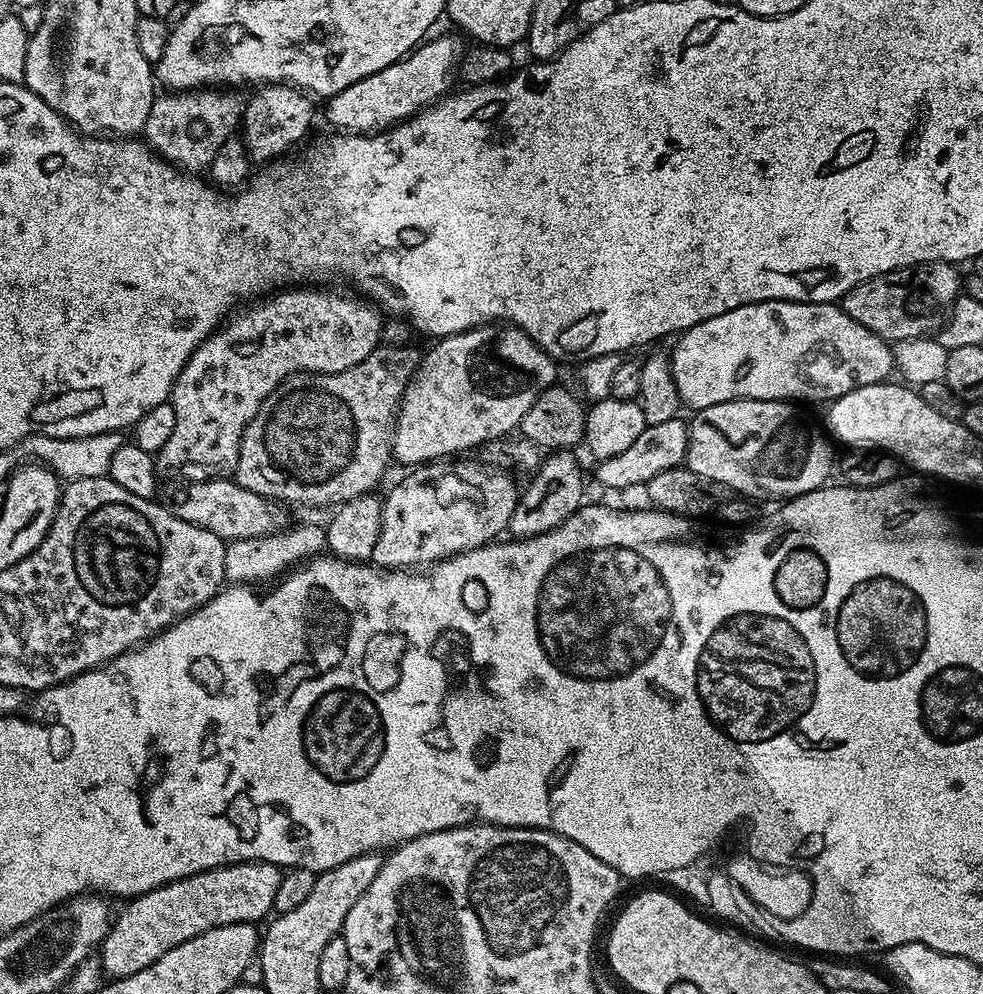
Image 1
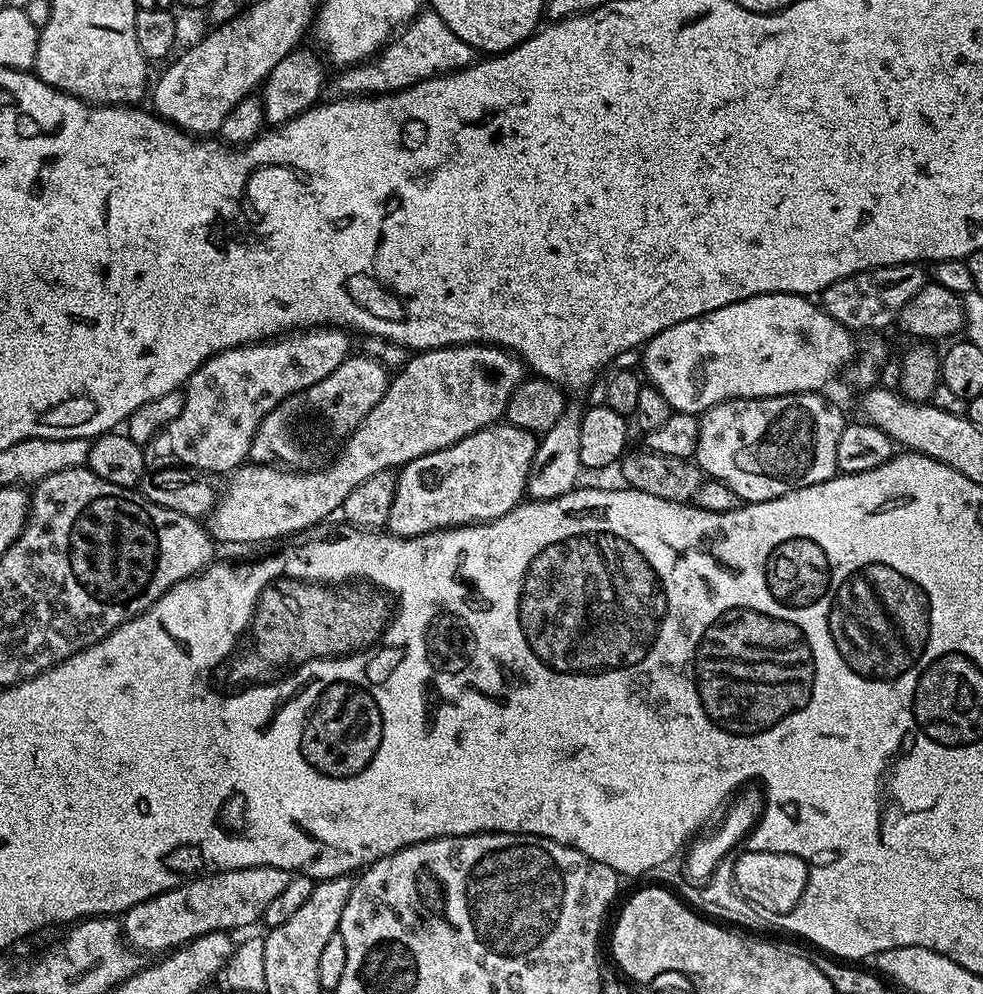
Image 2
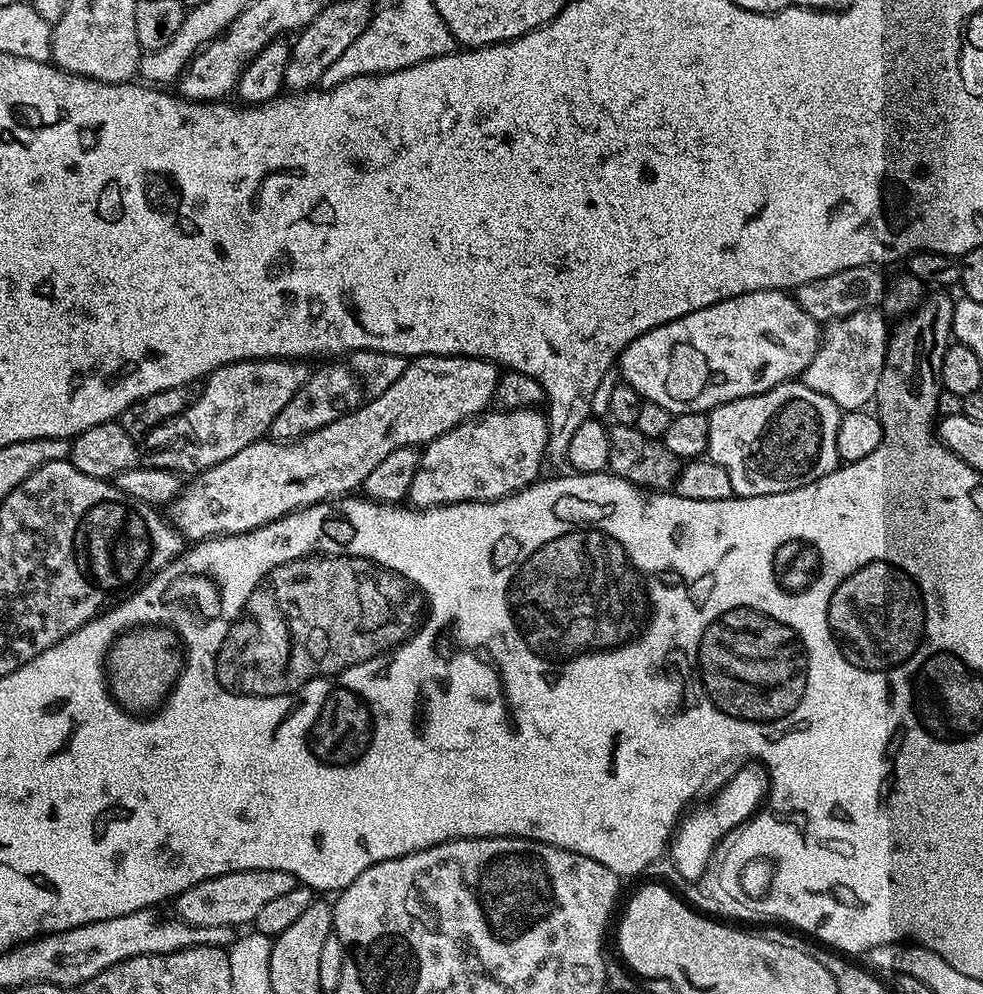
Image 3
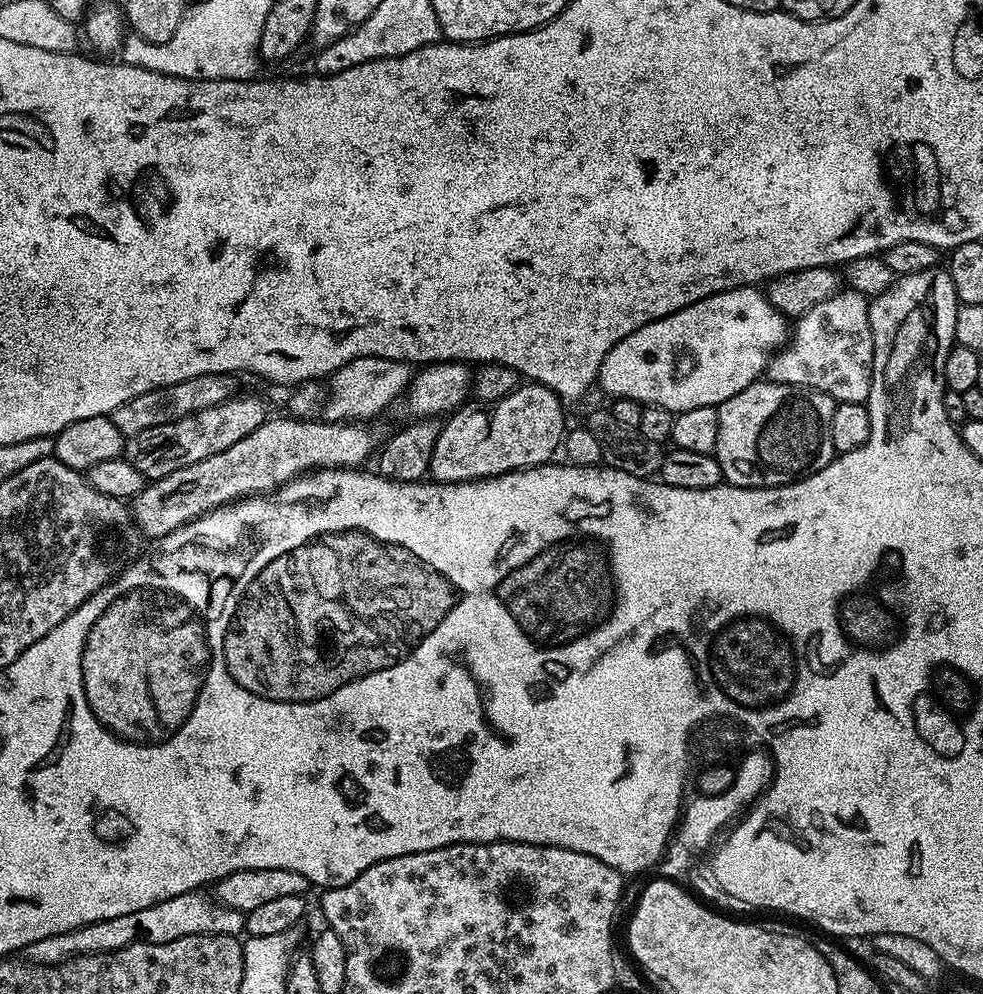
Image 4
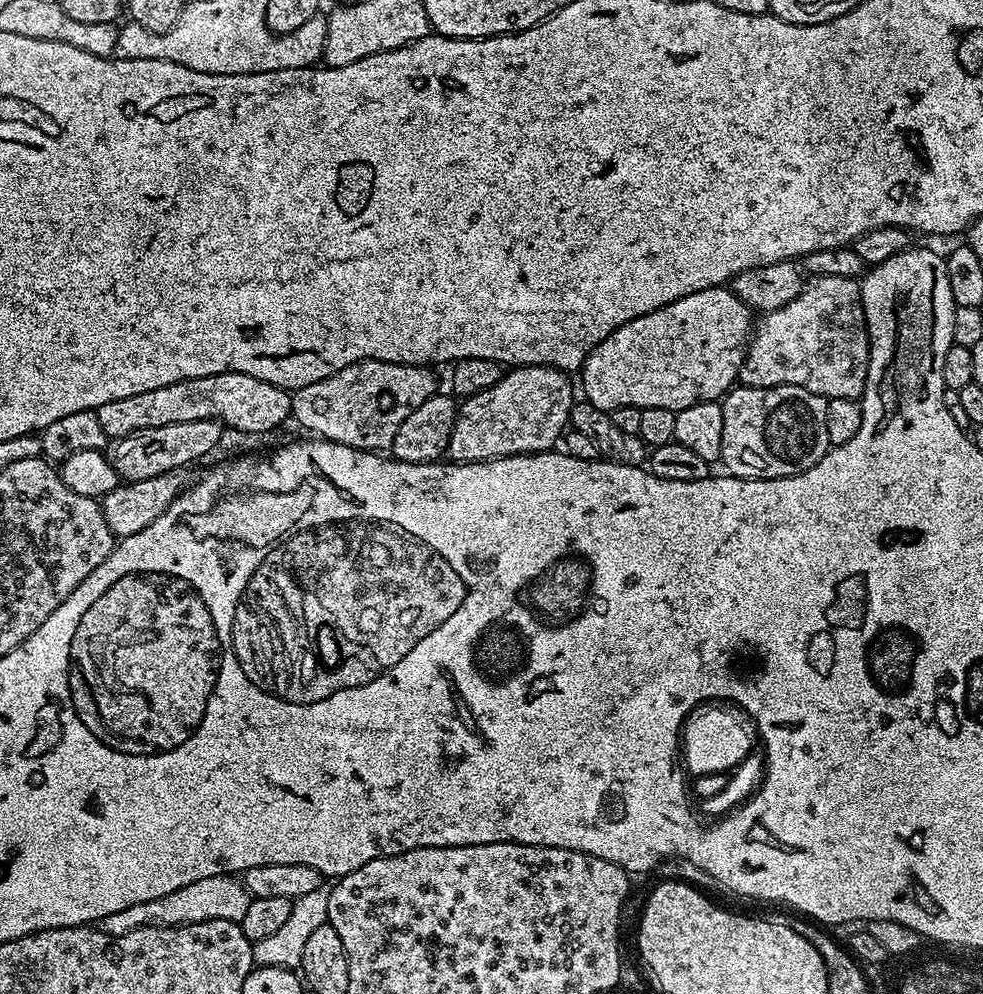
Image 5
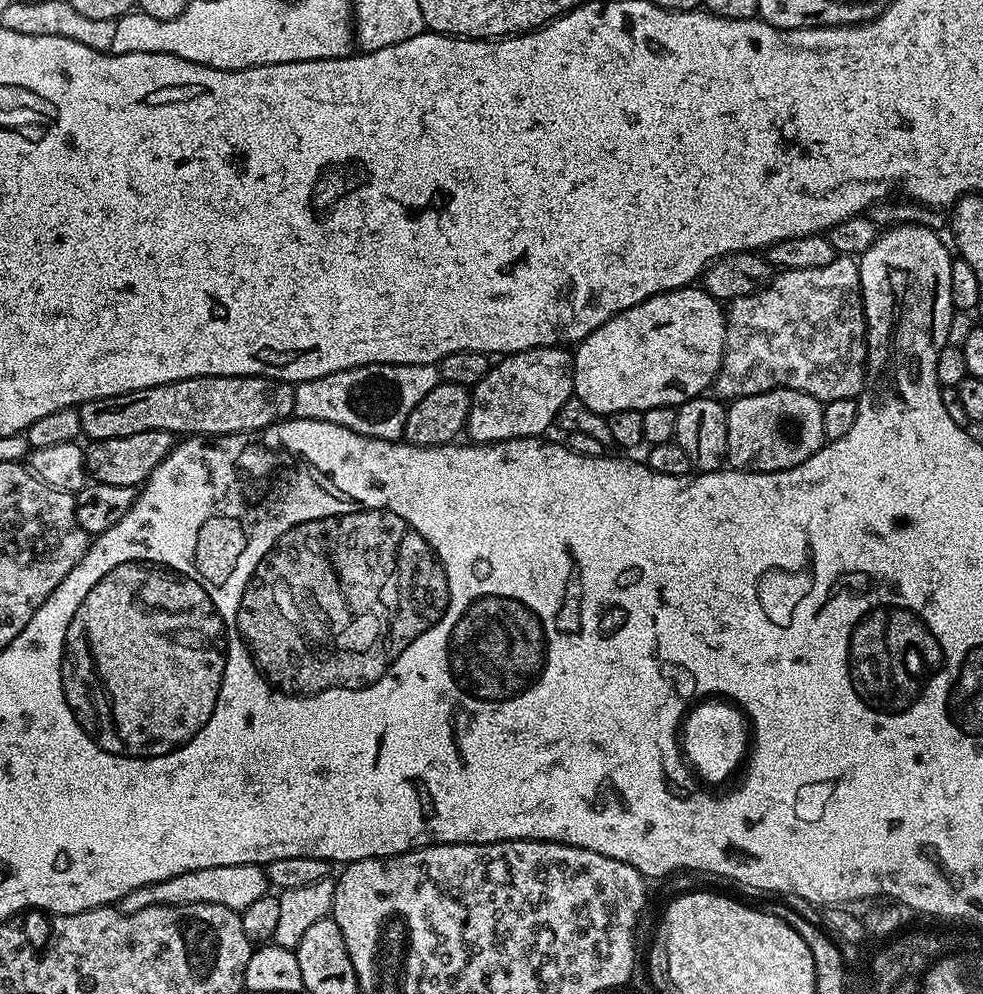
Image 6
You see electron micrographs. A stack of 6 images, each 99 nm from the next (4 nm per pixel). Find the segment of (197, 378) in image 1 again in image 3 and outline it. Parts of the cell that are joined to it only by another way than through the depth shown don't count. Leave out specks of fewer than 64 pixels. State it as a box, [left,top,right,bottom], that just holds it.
[142,360,310,474]

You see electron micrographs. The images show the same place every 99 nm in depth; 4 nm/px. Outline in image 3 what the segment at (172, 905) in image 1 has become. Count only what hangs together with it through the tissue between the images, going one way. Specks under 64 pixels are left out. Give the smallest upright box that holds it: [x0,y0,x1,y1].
[175,870,297,926]

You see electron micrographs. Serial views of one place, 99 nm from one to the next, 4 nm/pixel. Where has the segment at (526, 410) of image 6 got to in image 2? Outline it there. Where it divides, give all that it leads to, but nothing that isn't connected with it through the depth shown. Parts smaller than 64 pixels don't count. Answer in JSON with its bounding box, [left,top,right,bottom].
[387,422,537,536]

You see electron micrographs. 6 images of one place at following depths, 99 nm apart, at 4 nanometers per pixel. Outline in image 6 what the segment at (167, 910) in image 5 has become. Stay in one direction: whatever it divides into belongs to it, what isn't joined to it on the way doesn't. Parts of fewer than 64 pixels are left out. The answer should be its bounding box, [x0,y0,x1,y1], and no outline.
[118,864,269,914]

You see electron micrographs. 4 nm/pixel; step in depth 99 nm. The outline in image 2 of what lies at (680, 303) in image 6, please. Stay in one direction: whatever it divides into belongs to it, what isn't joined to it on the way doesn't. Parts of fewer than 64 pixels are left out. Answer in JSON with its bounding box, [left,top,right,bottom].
[643,292,858,414]

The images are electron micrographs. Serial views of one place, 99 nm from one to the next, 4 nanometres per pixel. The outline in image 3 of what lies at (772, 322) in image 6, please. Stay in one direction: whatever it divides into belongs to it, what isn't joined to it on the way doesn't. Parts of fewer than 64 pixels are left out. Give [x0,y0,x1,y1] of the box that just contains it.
[802,307,889,412]

